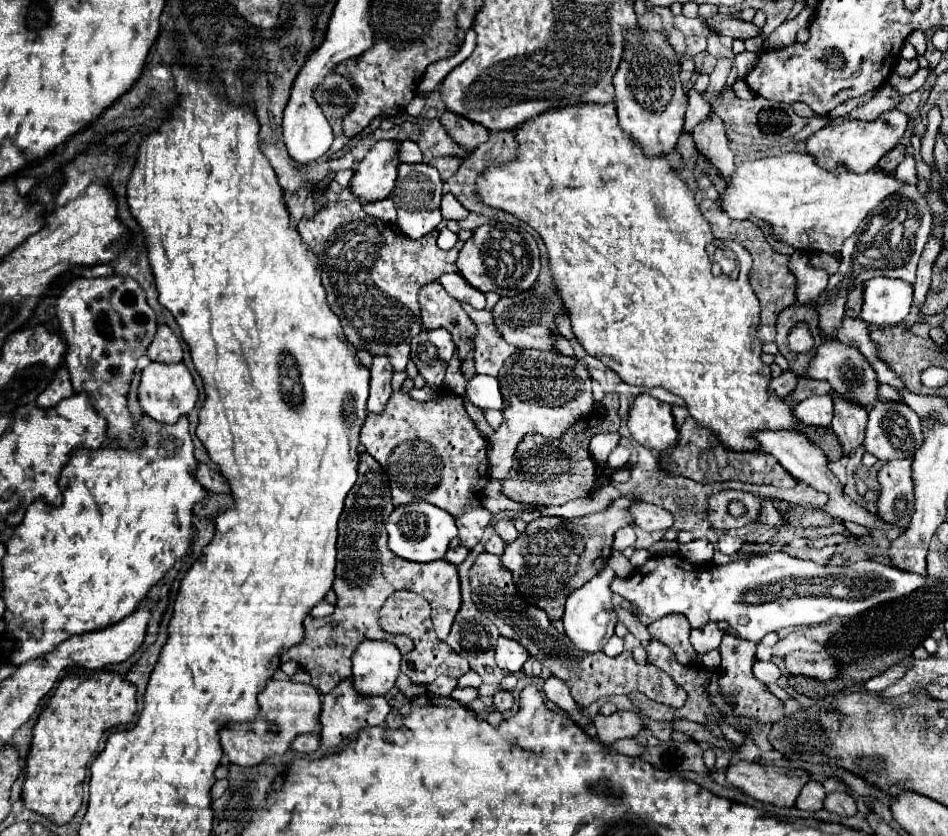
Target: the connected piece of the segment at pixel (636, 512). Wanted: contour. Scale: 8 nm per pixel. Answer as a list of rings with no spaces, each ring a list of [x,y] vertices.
[[[636,501],[630,507],[630,513],[634,517],[634,525],[642,527],[644,531],[666,531],[674,525],[674,517],[670,511],[644,501]]]

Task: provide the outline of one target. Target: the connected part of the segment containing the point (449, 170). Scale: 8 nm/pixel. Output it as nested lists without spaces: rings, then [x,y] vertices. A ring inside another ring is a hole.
[[[438,157],[438,159],[432,159],[428,165],[436,167],[440,171],[442,181],[448,181],[458,171],[460,163],[462,163],[462,159],[458,159],[458,157]]]

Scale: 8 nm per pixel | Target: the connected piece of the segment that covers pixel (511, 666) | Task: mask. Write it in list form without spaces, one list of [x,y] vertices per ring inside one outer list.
[[[498,637],[496,641],[496,665],[508,673],[518,673],[524,665],[524,661],[528,659],[526,649],[522,649],[522,645],[514,639],[506,639],[506,637]]]

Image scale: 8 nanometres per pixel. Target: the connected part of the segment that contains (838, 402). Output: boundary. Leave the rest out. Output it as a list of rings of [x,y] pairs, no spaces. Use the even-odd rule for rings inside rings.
[[[834,397],[832,431],[838,437],[844,455],[852,455],[862,445],[866,423],[868,423],[866,409],[858,409],[858,405],[850,405],[848,401],[842,401],[842,397]]]

